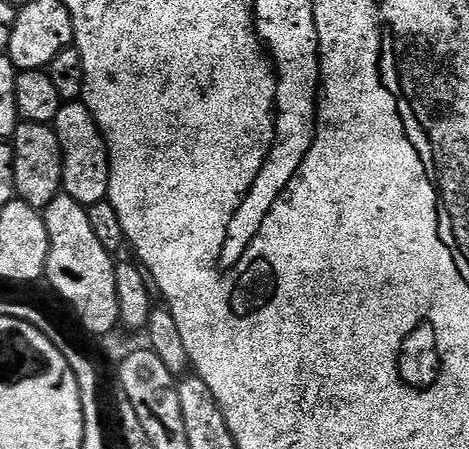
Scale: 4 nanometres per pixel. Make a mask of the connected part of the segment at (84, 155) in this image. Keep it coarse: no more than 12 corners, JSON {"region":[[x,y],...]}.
{"region":[[82,101],[50,125],[62,149],[62,191],[105,202],[108,146]]}

